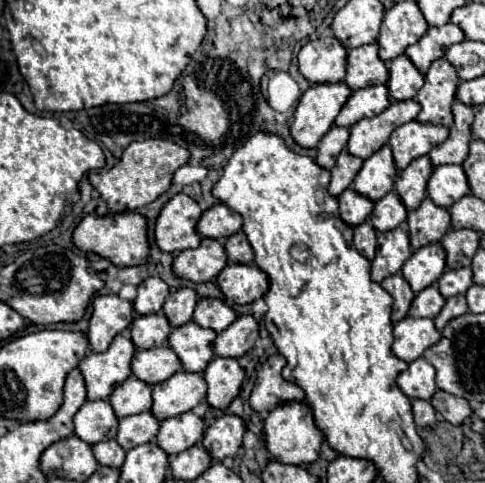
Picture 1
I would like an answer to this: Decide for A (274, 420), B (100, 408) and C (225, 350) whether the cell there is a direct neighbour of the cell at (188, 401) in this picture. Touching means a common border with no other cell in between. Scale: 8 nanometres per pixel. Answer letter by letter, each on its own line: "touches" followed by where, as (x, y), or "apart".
A: apart
B: apart
C: apart

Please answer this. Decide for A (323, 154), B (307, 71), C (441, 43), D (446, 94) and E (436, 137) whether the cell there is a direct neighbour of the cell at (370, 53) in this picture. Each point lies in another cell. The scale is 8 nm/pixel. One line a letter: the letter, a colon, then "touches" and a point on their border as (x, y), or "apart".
A: apart
B: touches (345, 65)
C: apart
D: apart
E: apart

